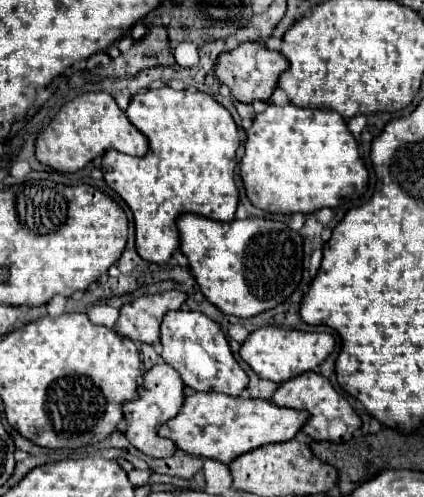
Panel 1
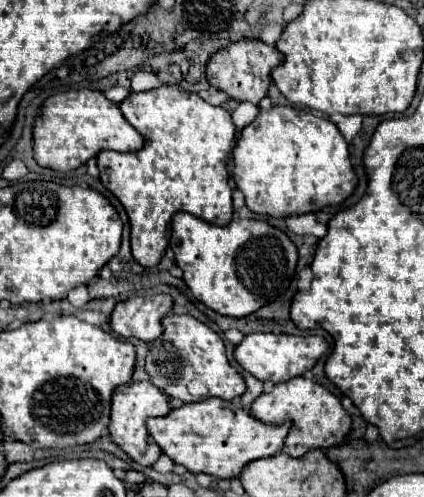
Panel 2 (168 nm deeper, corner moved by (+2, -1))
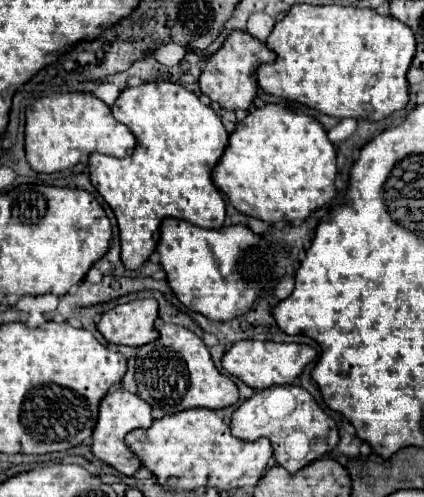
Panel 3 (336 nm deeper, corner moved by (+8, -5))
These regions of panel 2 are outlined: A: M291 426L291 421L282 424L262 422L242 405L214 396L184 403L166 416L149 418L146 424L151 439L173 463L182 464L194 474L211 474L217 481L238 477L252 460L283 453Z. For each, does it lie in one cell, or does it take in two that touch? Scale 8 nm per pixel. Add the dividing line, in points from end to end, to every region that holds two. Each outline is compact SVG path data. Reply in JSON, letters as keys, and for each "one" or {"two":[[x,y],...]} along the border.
{"A":"one"}

